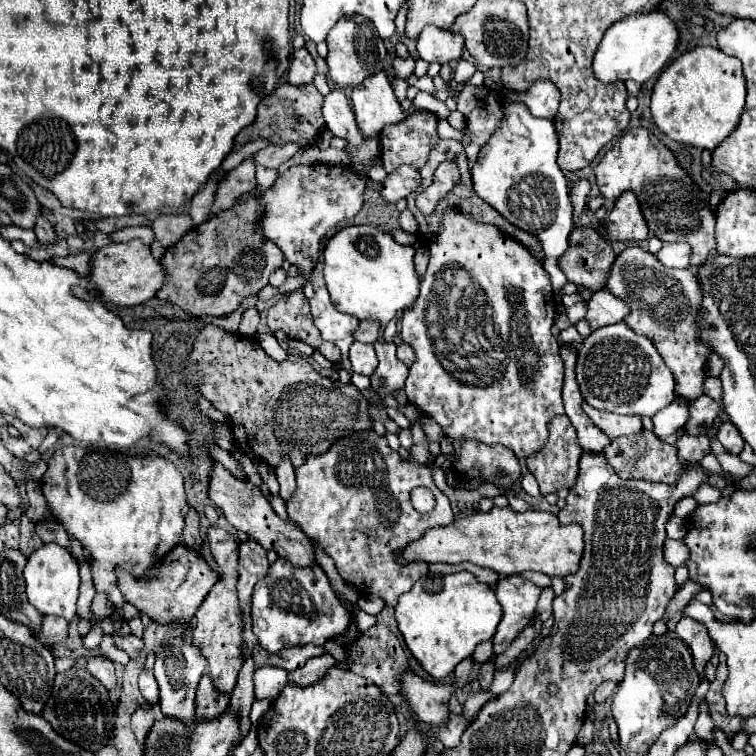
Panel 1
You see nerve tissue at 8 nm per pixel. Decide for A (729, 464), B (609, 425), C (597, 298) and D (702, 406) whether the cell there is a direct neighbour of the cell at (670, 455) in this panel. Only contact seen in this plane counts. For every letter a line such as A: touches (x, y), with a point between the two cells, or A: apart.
A: apart
B: touches (627, 435)
C: apart
D: apart

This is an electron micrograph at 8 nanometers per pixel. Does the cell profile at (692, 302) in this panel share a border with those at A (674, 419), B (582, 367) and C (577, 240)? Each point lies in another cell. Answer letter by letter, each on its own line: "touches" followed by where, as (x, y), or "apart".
A: touches (684, 399)
B: touches (656, 351)
C: touches (607, 271)

